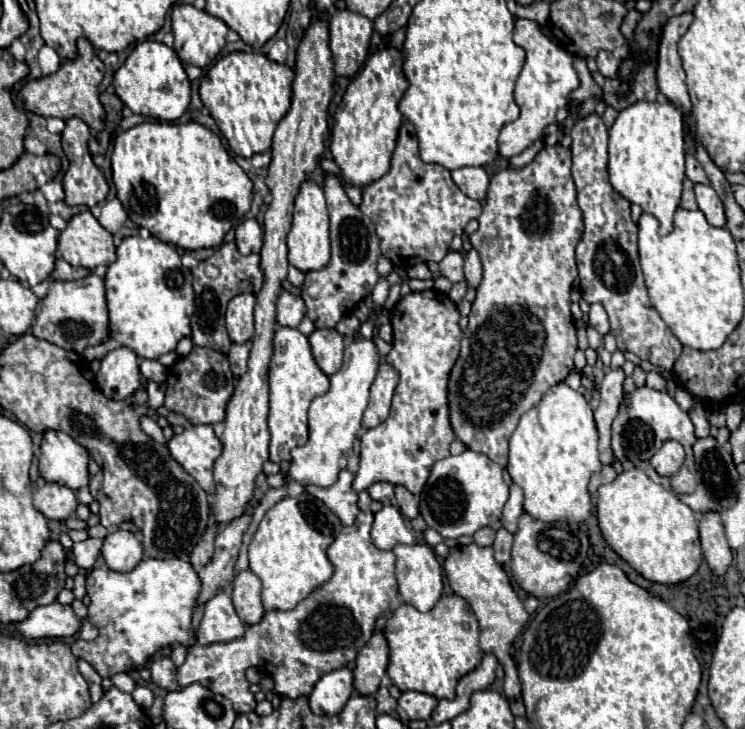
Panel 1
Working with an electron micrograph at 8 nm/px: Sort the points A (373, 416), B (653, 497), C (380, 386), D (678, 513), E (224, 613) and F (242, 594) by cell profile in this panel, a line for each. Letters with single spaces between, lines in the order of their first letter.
A C
B D
E
F

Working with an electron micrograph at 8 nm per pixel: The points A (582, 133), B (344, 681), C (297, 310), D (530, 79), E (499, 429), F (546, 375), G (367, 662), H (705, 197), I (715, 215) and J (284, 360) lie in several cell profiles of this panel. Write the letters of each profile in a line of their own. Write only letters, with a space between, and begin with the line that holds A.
A
B
C
D
E F
G
H I
J

